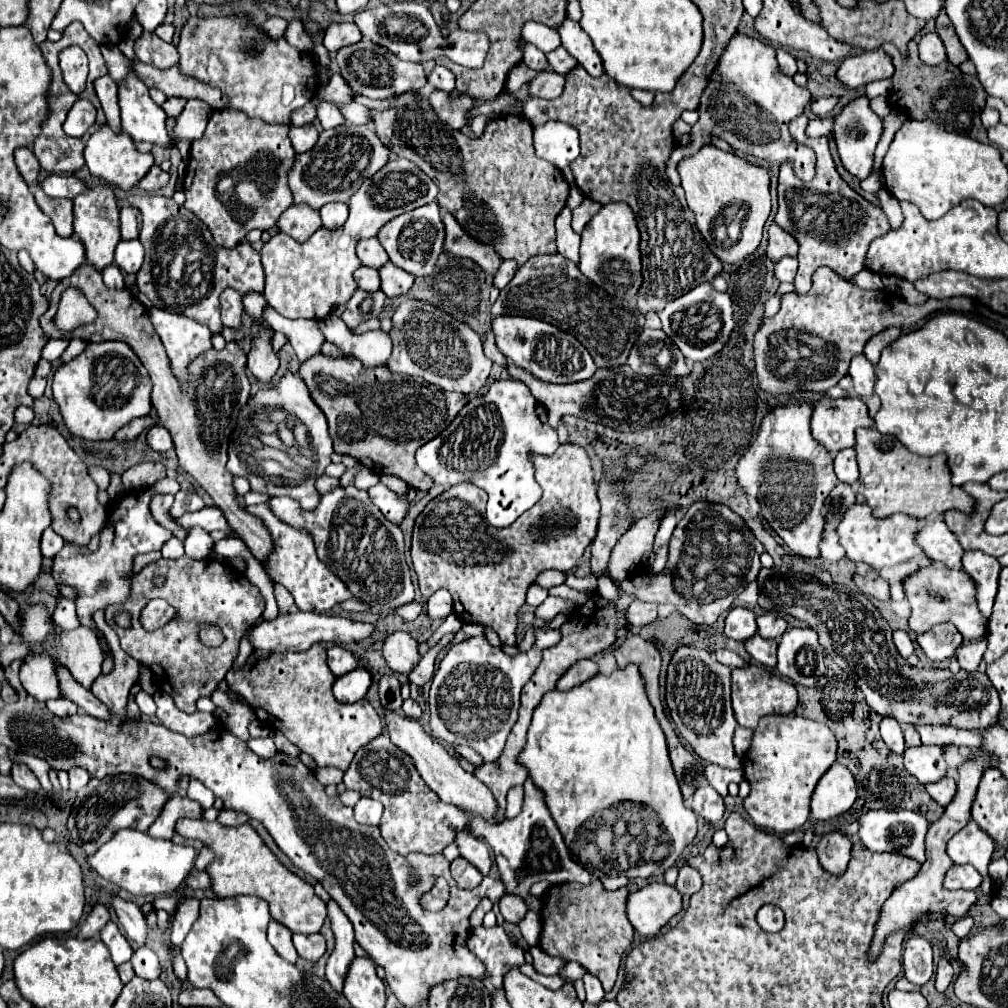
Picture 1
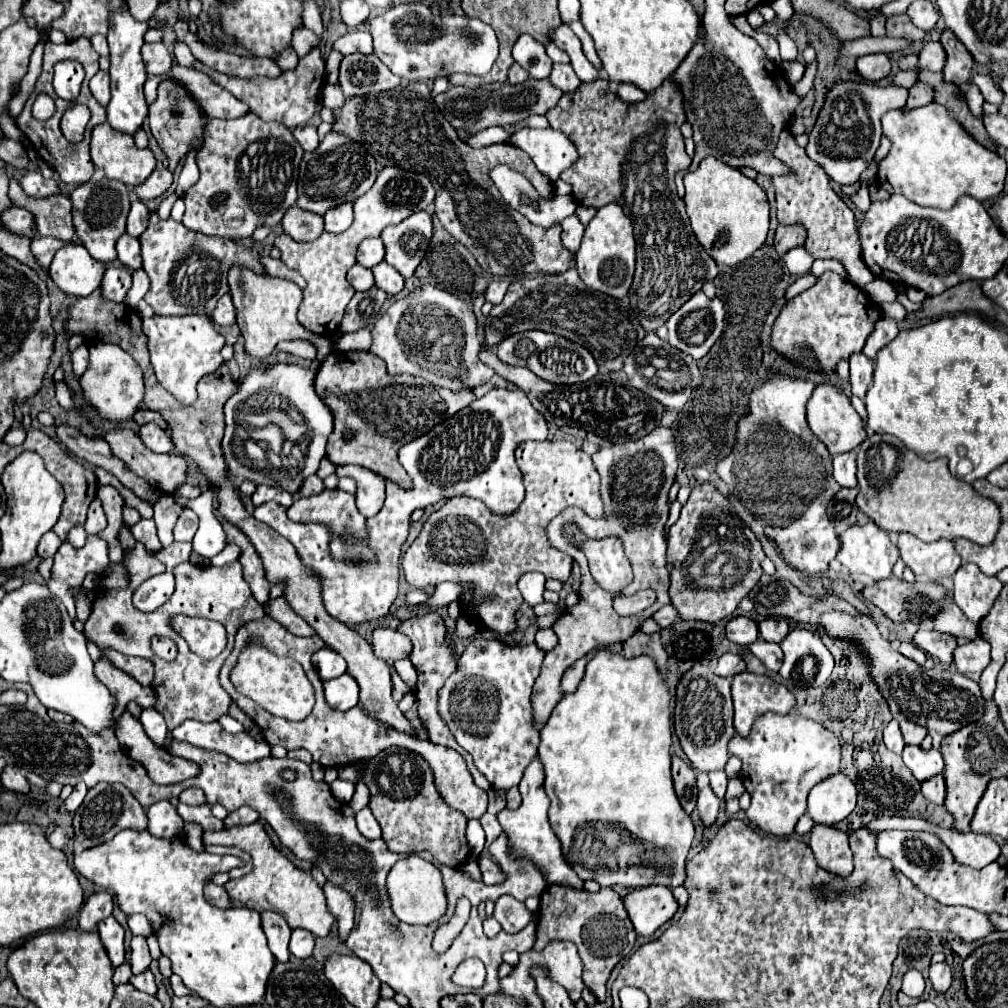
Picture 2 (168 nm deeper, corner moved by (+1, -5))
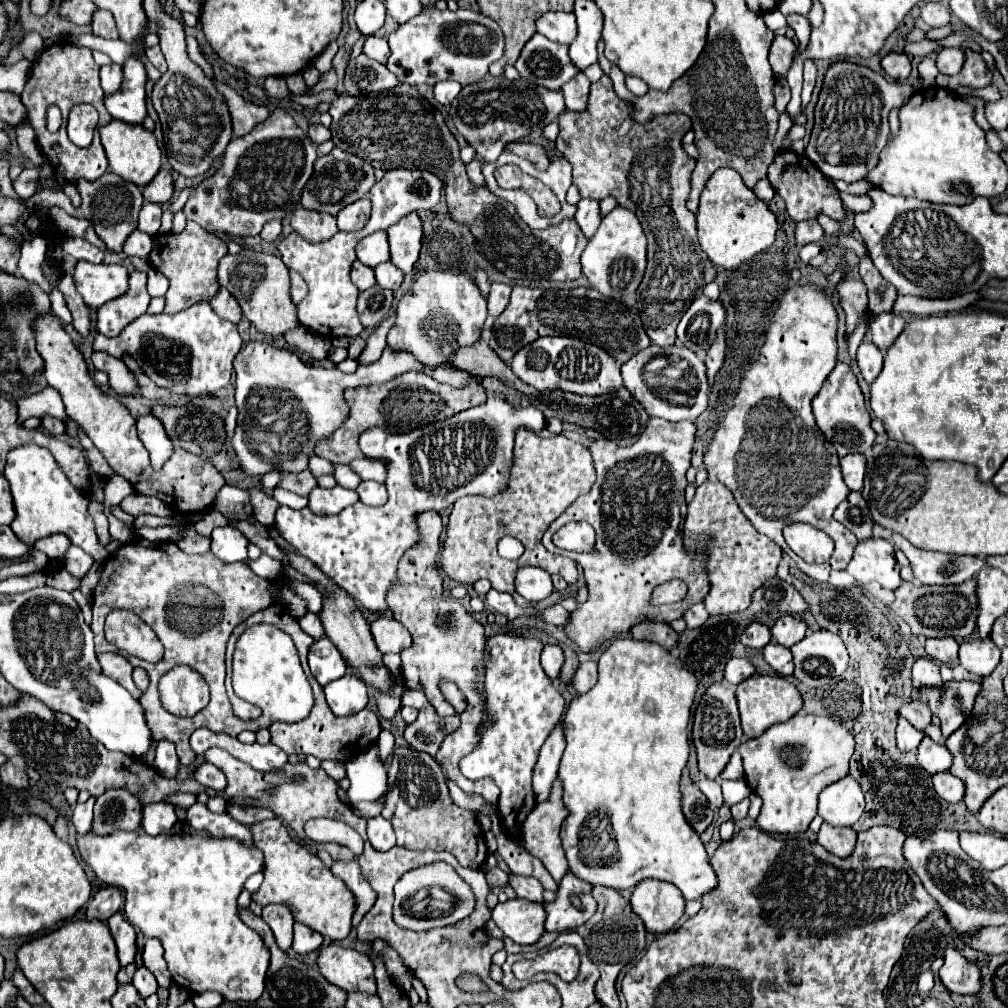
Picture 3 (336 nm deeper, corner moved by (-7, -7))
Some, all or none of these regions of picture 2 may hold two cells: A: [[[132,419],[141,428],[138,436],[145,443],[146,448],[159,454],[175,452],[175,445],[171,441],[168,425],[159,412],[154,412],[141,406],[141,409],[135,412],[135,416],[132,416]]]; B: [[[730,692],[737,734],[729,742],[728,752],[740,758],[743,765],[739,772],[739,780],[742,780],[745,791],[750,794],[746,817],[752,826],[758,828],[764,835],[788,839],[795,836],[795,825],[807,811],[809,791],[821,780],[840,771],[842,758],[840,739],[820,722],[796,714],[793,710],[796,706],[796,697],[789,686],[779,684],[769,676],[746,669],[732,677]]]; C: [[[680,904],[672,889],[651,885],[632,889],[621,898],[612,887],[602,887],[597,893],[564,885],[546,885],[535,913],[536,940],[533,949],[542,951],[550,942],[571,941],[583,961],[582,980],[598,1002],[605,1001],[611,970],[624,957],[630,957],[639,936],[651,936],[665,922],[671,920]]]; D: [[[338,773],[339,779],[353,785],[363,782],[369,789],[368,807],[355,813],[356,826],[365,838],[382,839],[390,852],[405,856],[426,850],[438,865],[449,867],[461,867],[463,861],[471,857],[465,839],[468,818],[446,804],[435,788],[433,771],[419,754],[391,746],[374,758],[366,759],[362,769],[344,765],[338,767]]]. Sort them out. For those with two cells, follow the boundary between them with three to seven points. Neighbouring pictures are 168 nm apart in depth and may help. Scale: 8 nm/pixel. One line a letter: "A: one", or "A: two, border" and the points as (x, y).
A: two, border (140, 427), (146, 423), (153, 422), (167, 429)
B: two, border (792, 710), (783, 714), (766, 711), (752, 724), (747, 735), (737, 734)
C: two, border (622, 898), (624, 910), (637, 934)
D: two, border (368, 806), (378, 823), (382, 838)

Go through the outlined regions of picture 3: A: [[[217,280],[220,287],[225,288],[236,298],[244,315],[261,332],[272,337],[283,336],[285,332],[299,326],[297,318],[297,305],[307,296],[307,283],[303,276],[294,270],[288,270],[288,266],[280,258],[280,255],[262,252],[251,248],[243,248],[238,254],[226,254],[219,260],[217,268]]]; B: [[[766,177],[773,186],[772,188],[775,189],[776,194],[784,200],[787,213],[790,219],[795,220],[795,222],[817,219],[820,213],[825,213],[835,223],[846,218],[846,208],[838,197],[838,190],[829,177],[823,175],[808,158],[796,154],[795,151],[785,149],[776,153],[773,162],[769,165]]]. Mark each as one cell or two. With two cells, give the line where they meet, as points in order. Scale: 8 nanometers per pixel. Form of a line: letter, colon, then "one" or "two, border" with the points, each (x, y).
A: two, border (290, 270), (288, 272), (289, 298), (296, 305)
B: one

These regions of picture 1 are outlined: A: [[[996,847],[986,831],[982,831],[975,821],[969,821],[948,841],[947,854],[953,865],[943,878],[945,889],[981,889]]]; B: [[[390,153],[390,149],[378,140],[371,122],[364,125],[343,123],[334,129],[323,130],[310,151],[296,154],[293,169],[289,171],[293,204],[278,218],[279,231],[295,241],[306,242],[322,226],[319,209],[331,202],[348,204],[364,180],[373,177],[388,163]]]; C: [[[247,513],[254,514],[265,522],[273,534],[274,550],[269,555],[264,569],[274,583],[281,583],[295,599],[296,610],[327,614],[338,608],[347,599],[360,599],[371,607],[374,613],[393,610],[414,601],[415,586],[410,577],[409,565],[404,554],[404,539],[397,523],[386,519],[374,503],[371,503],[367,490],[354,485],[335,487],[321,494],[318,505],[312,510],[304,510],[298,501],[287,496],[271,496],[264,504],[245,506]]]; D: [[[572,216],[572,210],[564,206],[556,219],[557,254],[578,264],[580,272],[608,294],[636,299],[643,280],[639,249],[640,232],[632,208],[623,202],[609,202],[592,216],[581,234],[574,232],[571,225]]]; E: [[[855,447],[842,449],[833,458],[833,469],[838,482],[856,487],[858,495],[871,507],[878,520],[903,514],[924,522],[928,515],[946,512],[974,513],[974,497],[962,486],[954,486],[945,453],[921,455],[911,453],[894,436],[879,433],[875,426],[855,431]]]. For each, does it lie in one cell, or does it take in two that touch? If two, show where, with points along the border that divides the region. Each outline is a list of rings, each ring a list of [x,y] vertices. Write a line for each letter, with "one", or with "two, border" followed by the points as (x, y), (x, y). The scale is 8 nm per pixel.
A: two, border (953, 864), (971, 864), (983, 875)
B: two, border (293, 204), (309, 204), (318, 211)
C: two, border (266, 504), (289, 524), (306, 529), (310, 533), (317, 556), (346, 583), (354, 597)
D: two, border (581, 234), (580, 246), (578, 248), (578, 263)
E: two, border (853, 447), (858, 468), (856, 486)

